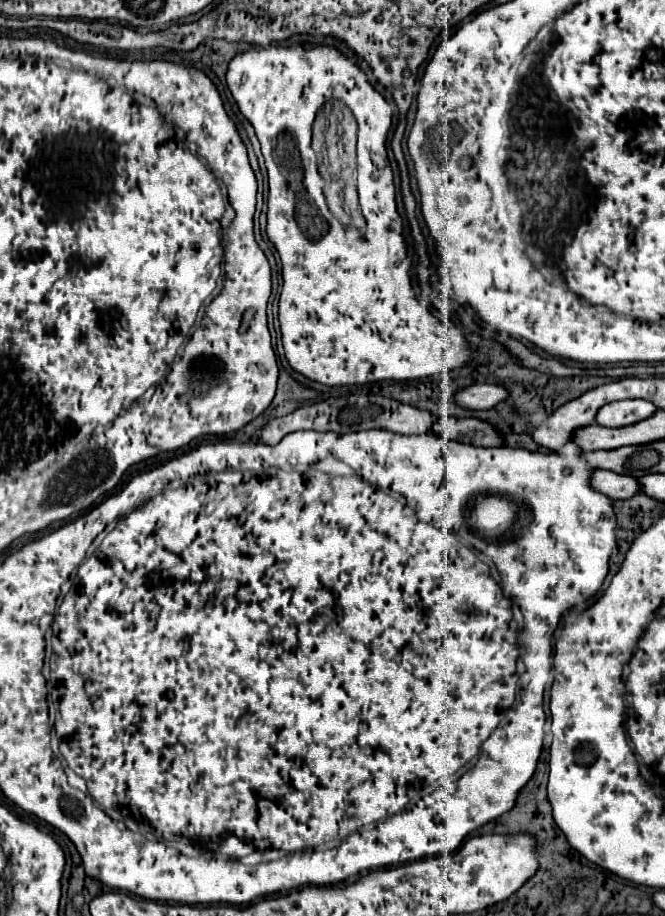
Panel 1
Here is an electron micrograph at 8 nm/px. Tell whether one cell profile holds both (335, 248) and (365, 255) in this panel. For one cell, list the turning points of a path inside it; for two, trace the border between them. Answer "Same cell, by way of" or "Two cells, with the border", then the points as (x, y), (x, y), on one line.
Same cell, by way of (363, 261)

